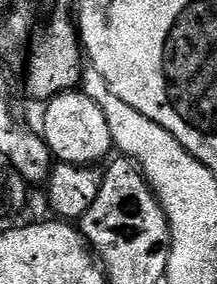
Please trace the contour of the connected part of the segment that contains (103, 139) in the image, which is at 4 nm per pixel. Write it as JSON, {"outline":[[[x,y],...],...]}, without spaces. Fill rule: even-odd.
{"outline":[[[58,93],[45,102],[43,109],[46,110],[42,113],[40,136],[59,162],[94,167],[99,164],[97,161],[105,162],[111,156],[114,140],[112,131],[108,131],[108,119],[104,119],[104,111],[100,111],[100,107],[96,107],[96,103],[92,103],[86,93]]]}

